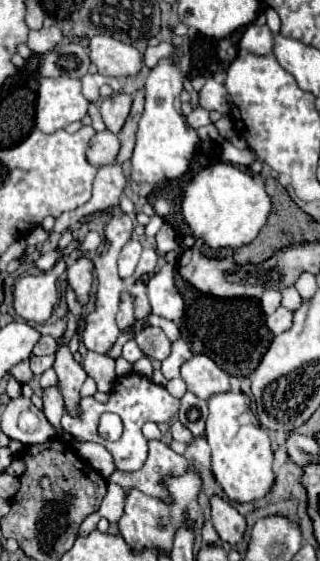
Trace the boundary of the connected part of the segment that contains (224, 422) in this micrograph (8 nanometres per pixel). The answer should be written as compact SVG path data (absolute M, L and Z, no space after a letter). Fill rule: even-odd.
M221 392L209 400L209 416L205 438L211 446L213 474L221 482L223 492L233 502L253 502L263 498L273 484L273 448L267 432L249 408L249 398L243 392Z

